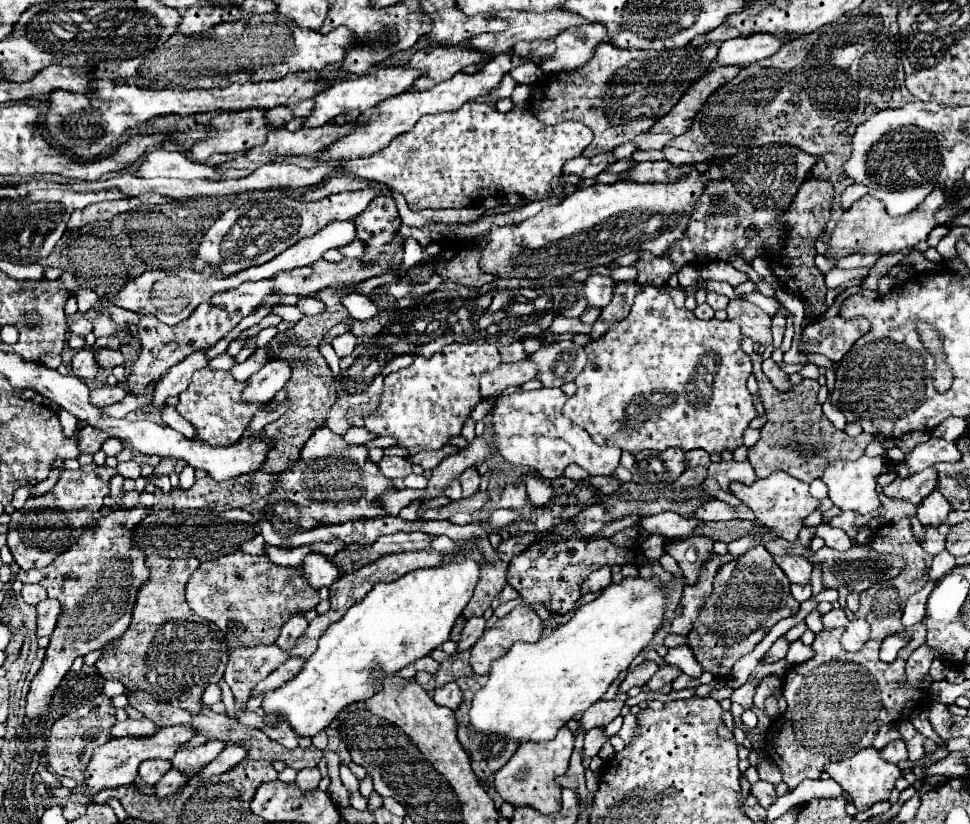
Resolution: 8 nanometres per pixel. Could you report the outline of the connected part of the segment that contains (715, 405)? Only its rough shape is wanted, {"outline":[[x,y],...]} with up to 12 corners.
{"outline":[[641,286],[563,414],[601,446],[733,452],[741,326]]}

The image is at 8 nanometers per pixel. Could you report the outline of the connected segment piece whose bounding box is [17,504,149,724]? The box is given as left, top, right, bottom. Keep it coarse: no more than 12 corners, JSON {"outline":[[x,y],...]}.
{"outline":[[97,520],[47,568],[19,570],[61,602],[25,710],[45,722],[77,656],[127,630],[149,576],[129,530]]}

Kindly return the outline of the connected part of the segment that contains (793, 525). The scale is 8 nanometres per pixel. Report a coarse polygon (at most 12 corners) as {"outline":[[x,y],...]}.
{"outline":[[773,472],[731,492],[781,538],[819,506],[809,484]]}

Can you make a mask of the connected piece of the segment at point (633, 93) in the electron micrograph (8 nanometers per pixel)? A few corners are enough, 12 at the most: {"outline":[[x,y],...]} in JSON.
{"outline":[[617,50],[533,84],[531,112],[607,154],[665,116],[717,54]]}

